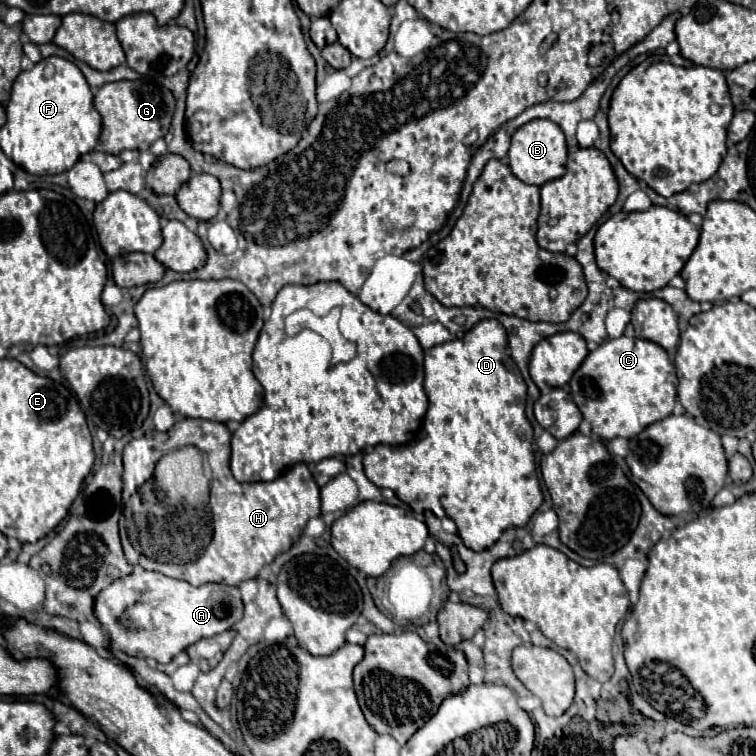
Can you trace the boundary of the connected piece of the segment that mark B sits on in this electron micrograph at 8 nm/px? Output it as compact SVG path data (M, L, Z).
M535 119L515 131L509 147L509 167L513 175L523 183L541 187L547 181L559 179L565 173L565 161L567 161L565 135L553 121Z

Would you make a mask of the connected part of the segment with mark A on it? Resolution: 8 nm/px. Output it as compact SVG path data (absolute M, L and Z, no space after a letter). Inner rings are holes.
M135 565L131 575L113 581L97 595L95 615L103 629L107 629L111 643L123 653L133 657L151 657L157 663L169 663L177 653L185 651L195 641L231 629L243 617L243 603L237 587L229 589L221 583L193 587L187 581L171 579L155 571L145 571L140 565ZM121 615L127 627L119 621Z

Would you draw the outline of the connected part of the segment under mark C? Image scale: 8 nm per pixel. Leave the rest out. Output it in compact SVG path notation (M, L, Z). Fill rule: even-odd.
M609 339L591 351L569 381L571 397L601 439L639 435L647 425L671 415L677 397L675 365L667 351L647 339Z

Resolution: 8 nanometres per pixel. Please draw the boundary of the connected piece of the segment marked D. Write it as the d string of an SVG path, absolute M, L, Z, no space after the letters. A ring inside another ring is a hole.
M483 319L467 331L465 337L427 349L423 387L429 397L425 435L405 445L373 447L363 455L365 475L377 487L393 489L414 512L430 510L438 518L443 518L447 511L447 515L457 523L463 543L473 551L483 551L491 547L505 529L525 527L543 503L531 439L519 437L519 431L523 431L525 437L531 437L533 427L525 417L527 385L513 359L507 355L505 327L497 319Z

